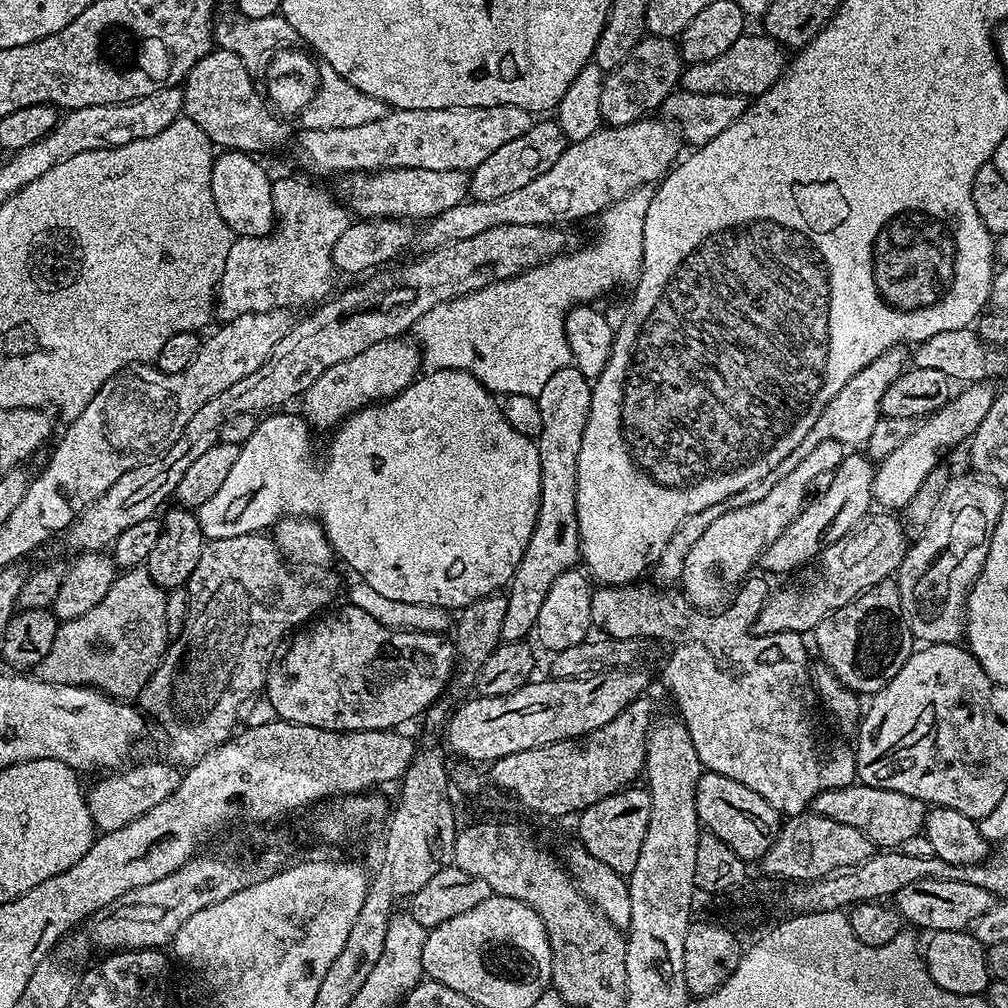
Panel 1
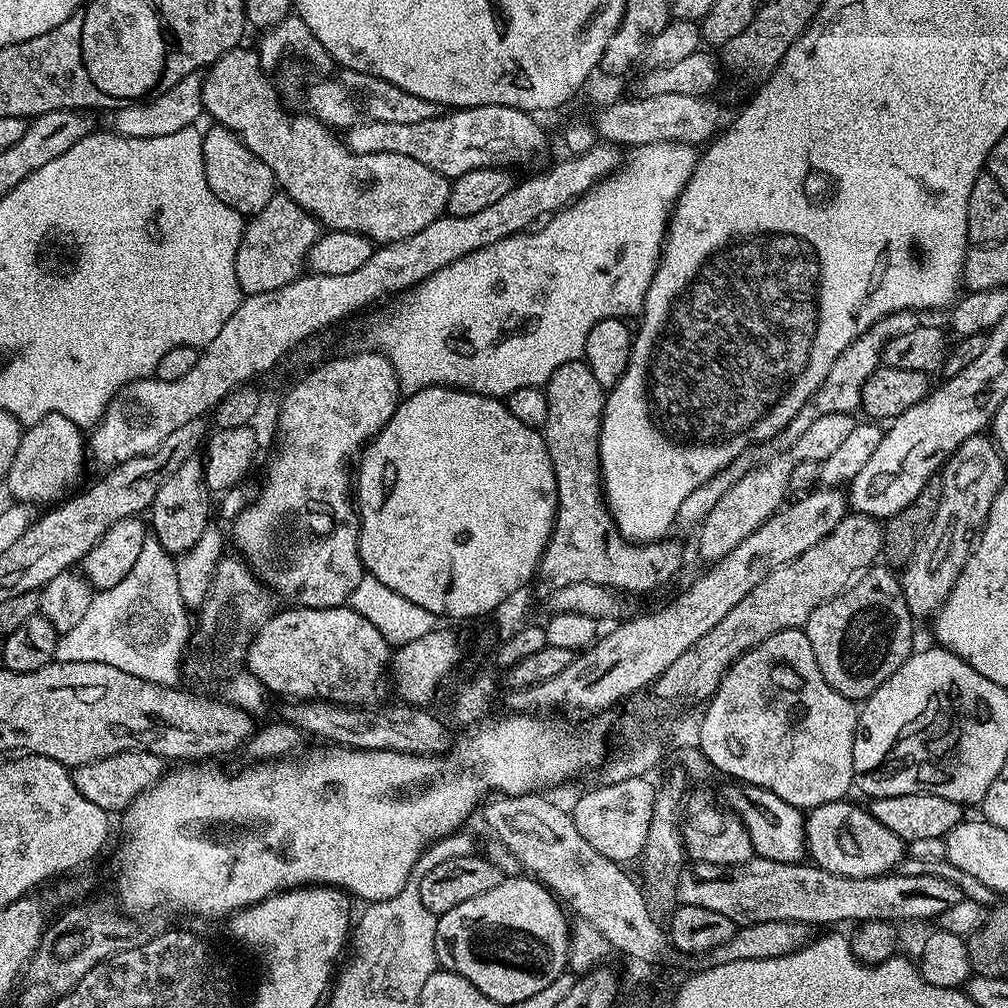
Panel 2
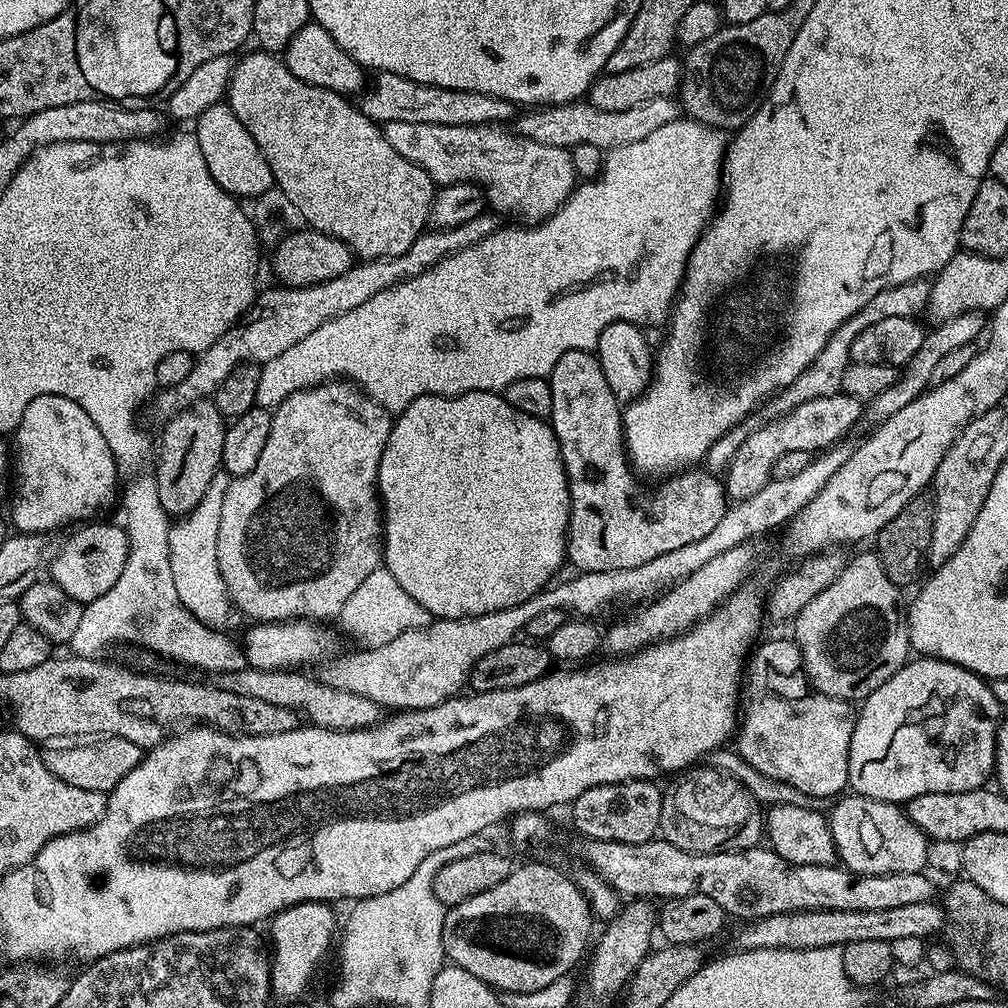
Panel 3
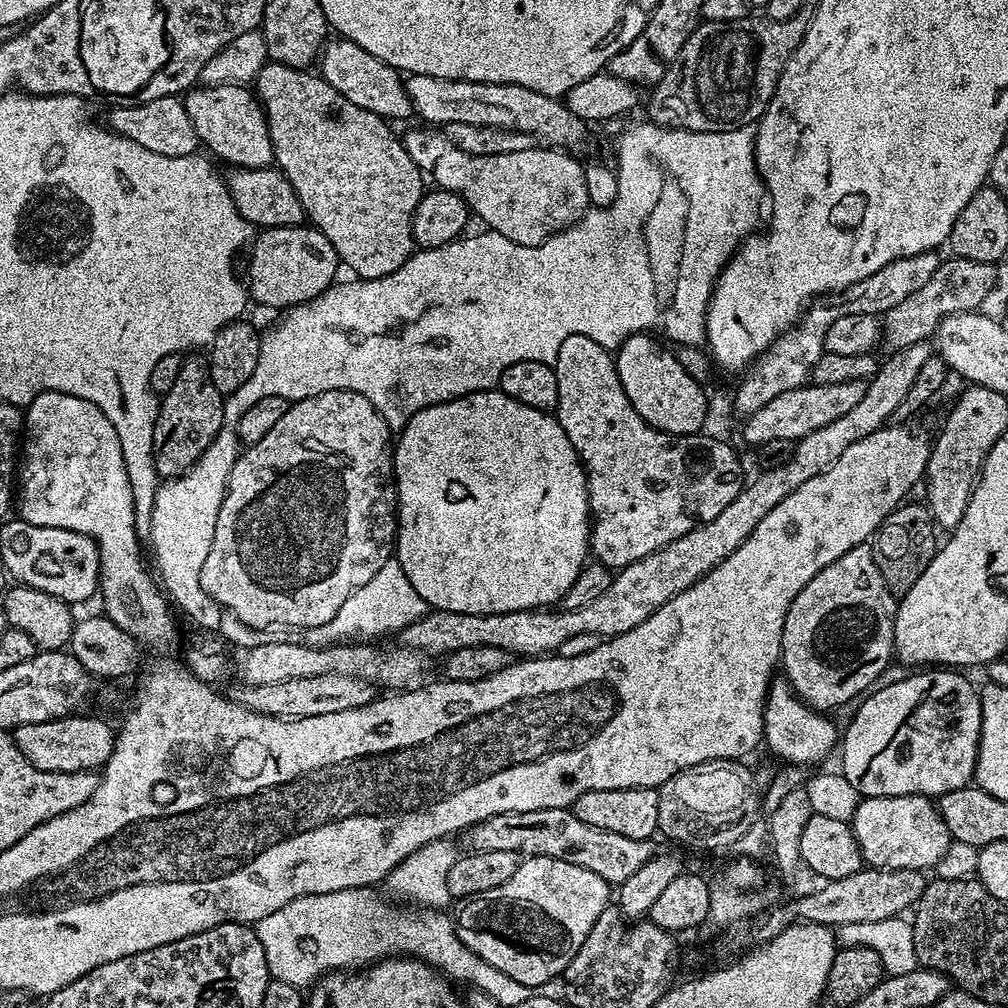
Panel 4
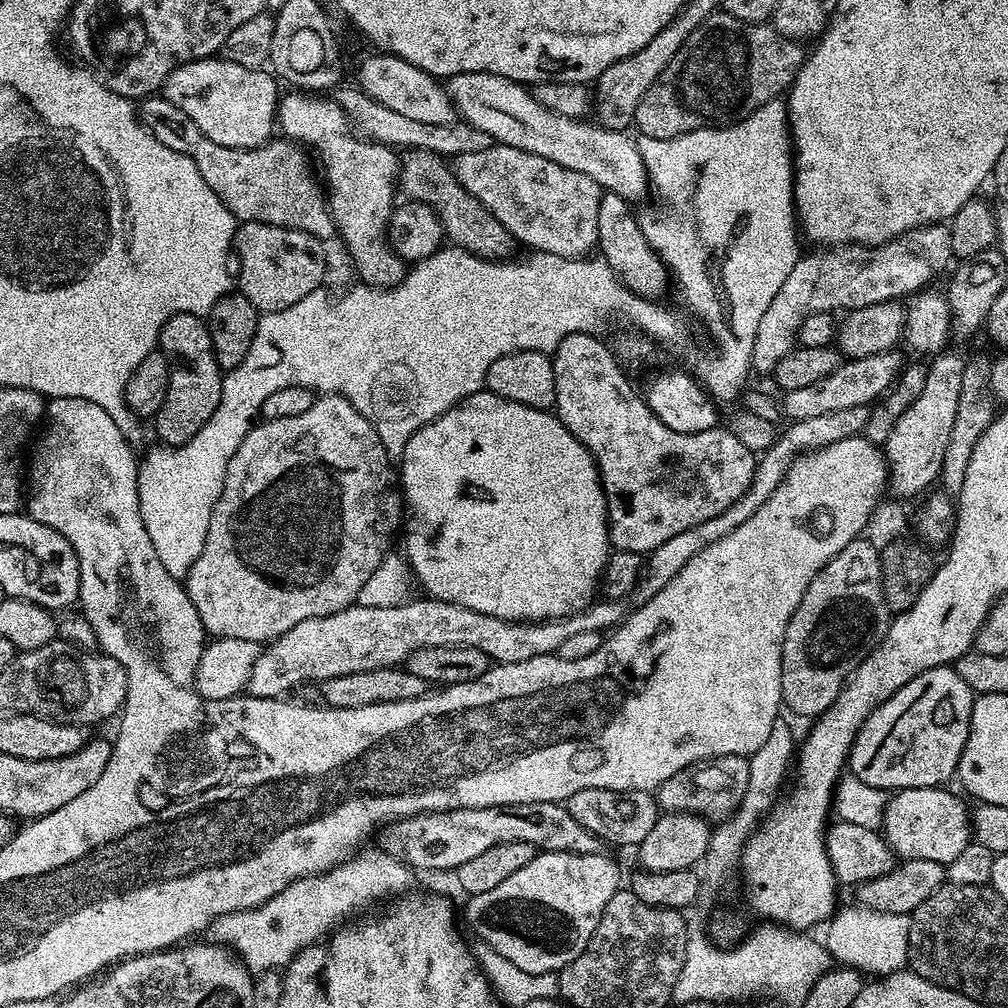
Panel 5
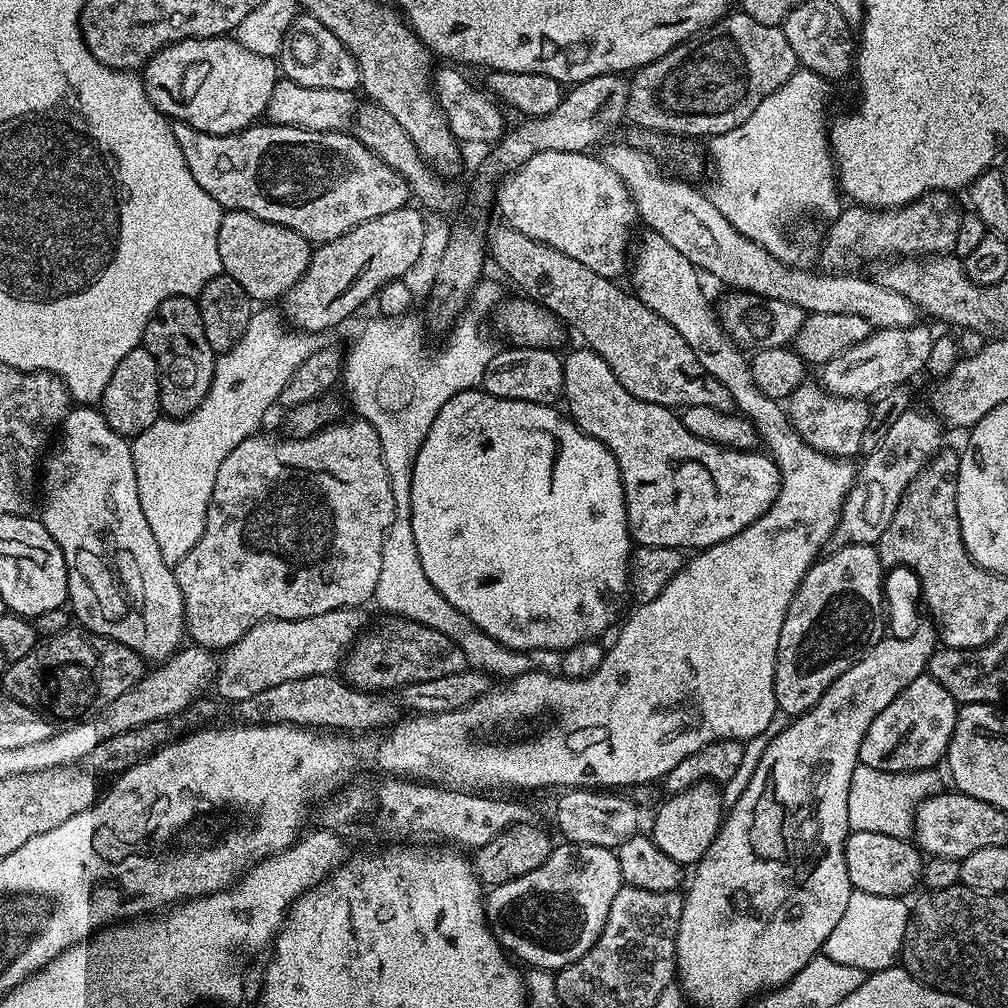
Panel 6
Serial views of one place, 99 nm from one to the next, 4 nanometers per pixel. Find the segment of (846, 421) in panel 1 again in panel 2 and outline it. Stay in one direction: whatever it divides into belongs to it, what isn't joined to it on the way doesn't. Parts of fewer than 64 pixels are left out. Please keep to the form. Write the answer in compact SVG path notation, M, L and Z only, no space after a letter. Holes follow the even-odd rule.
M940 310L895 312L894 315L884 317L875 326L868 329L863 337L855 340L830 368L830 374L811 398L811 415L817 417L826 414L838 414L839 412L855 413L862 402L862 386L866 382L866 378L870 378L870 374L875 372L881 363L885 342L914 330L919 324L932 324L936 328L944 328L946 324L945 313Z

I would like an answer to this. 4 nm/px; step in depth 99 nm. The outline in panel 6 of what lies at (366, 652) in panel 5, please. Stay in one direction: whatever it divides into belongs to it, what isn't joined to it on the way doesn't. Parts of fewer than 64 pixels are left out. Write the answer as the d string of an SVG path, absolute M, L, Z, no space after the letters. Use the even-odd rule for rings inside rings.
M359 607L339 608L326 614L314 614L310 618L263 620L255 624L219 657L219 699L235 702L254 698L254 694L262 694L262 690L270 690L270 686L278 686L281 682L335 673L365 631L364 616L360 612L363 611Z

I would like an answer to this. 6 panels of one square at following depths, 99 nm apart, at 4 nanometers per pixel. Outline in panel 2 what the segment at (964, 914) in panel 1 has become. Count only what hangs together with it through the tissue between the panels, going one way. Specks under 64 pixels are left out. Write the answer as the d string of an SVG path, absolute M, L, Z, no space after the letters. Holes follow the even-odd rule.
M753 858L745 864L736 864L733 868L723 869L720 875L724 876L703 876L700 872L694 873L693 876L681 875L678 880L678 885L680 884L679 903L706 906L706 910L726 914L726 918L730 918L738 926L764 922L786 922L787 920L817 926L817 924L844 924L847 920L852 920L851 922L930 920L932 922L962 899L958 884L950 882L946 878L934 878L930 874L889 874L874 878L846 878L828 872L825 868L817 868L811 862L787 864L786 862Z

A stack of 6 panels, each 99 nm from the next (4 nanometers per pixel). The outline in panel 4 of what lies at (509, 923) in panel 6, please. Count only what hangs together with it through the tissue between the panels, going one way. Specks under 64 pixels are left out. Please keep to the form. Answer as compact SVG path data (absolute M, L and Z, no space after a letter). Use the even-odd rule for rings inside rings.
M530 856L521 859L518 870L502 886L467 897L454 912L455 930L482 962L490 962L494 970L536 989L564 973L598 922L598 914L609 907L608 892L610 886L594 870L558 858Z

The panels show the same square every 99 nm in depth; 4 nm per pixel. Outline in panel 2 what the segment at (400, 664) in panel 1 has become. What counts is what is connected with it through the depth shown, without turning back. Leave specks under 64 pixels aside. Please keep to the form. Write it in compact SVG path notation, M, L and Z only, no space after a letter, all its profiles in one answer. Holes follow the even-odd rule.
M288 606L283 610L277 610L274 615L261 628L258 634L252 639L252 645L248 647L248 659L246 661L247 671L256 675L258 682L262 682L262 686L272 695L289 696L289 701L331 701L339 705L364 706L367 700L376 700L380 696L380 687L383 686L384 680L386 684L386 673L390 668L390 645L388 641L382 638L382 634L378 634L378 630L374 630L374 626L370 626L370 622L366 622L366 618L362 618L362 614L358 614L350 606L341 606L339 608L301 608L299 606Z

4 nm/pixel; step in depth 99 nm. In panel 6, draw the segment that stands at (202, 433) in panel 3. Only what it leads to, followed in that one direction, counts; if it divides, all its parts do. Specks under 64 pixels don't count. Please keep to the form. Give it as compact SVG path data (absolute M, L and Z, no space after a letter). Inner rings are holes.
M191 296L166 298L146 326L142 347L150 350L154 362L158 362L161 413L168 418L189 416L206 398L218 359L210 342L206 342L199 303Z

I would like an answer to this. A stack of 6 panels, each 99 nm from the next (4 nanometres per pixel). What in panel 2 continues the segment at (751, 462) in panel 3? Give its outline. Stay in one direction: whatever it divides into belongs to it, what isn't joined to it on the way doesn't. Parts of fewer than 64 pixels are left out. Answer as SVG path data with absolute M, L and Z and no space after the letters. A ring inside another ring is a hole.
M839 412L817 416L810 422L808 429L793 442L792 448L770 457L765 464L760 464L749 472L745 471L740 480L734 482L730 490L726 490L726 494L722 494L721 500L714 505L714 510L706 514L703 524L698 528L702 559L708 560L707 562L718 561L726 554L730 554L730 550L734 550L734 546L738 546L742 538L750 538L750 534L754 534L754 530L758 530L758 526L762 526L762 522L770 519L775 512L779 512L785 503L784 495L789 495L788 483L795 464L802 462L803 459L821 461L830 458L830 454L834 454L834 450L842 446L850 430L854 430L858 420L855 415Z

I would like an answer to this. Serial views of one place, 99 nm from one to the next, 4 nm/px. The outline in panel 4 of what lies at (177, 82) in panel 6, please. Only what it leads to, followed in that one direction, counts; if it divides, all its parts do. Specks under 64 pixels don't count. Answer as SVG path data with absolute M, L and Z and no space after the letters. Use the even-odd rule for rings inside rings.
M245 85L196 86L183 97L183 102L186 114L190 114L197 141L203 147L205 144L217 161L225 160L232 168L266 168L273 163L264 110Z

